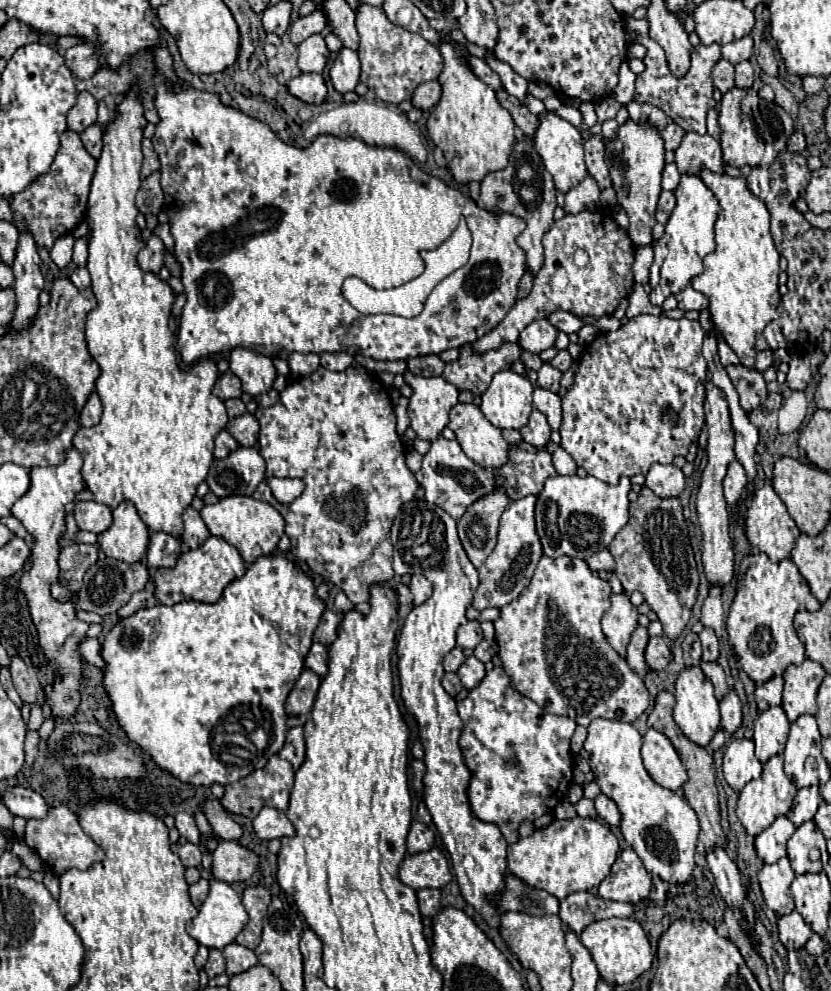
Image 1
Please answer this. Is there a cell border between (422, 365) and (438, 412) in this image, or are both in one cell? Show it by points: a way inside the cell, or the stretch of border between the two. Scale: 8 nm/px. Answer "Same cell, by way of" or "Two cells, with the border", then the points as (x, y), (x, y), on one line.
Two cells, with the border (408, 369), (409, 372), (411, 372), (411, 374), (415, 374), (415, 376), (424, 376), (427, 378), (433, 376), (442, 376)

